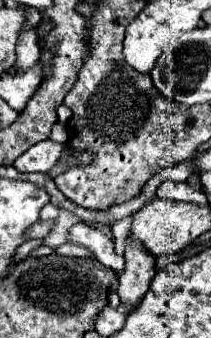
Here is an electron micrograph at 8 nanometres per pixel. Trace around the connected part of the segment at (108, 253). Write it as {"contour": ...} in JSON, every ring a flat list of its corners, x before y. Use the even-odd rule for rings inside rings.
{"contour":[[85,222,73,224,73,226,69,228,67,242,87,248,87,250,91,252,91,256,93,256,95,260,99,260,103,266,113,268,115,272,123,272,125,258,115,252,113,240,111,240,105,232,97,230,95,226,89,226,89,224,85,224]]}

